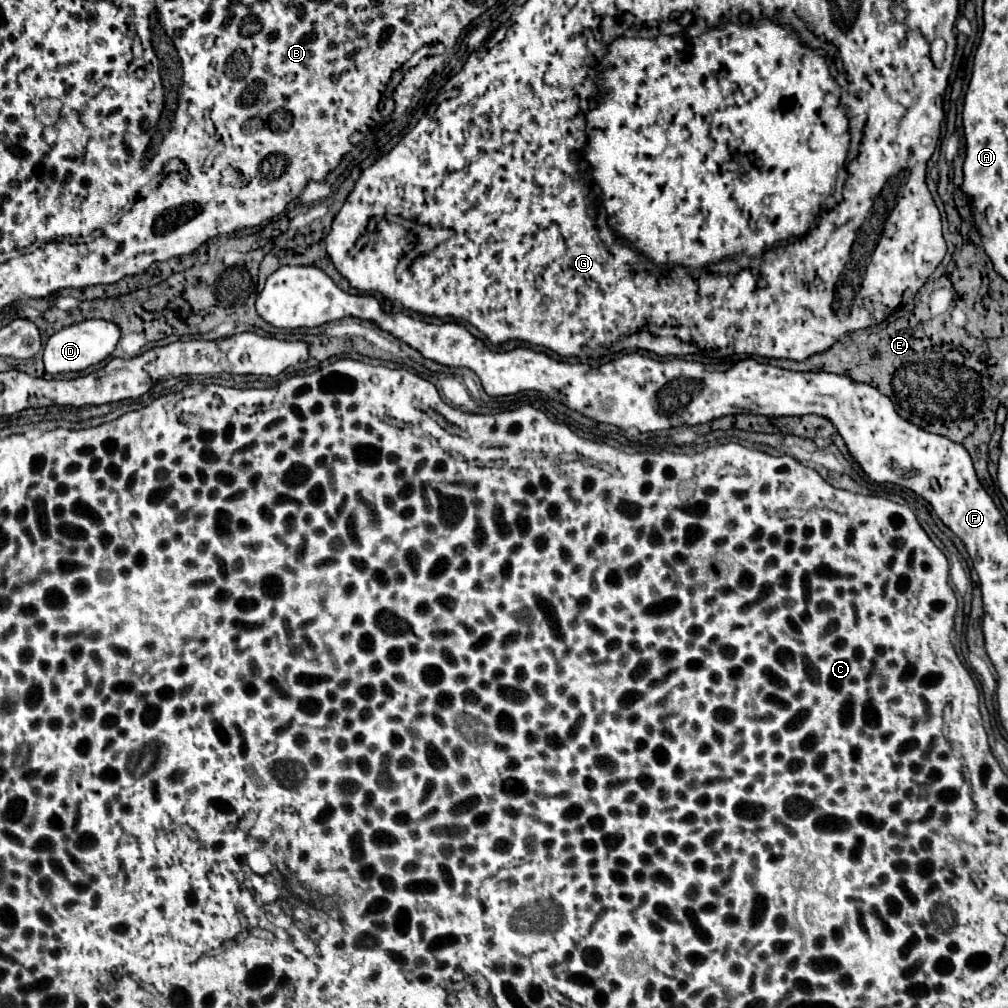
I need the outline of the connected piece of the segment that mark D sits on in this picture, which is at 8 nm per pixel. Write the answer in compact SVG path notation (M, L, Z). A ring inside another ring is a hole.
M84 320L80 324L72 324L68 328L58 330L54 336L48 338L44 348L44 368L48 374L62 374L62 372L82 372L88 366L104 362L112 350L116 348L120 338L120 330L116 324L106 320Z

